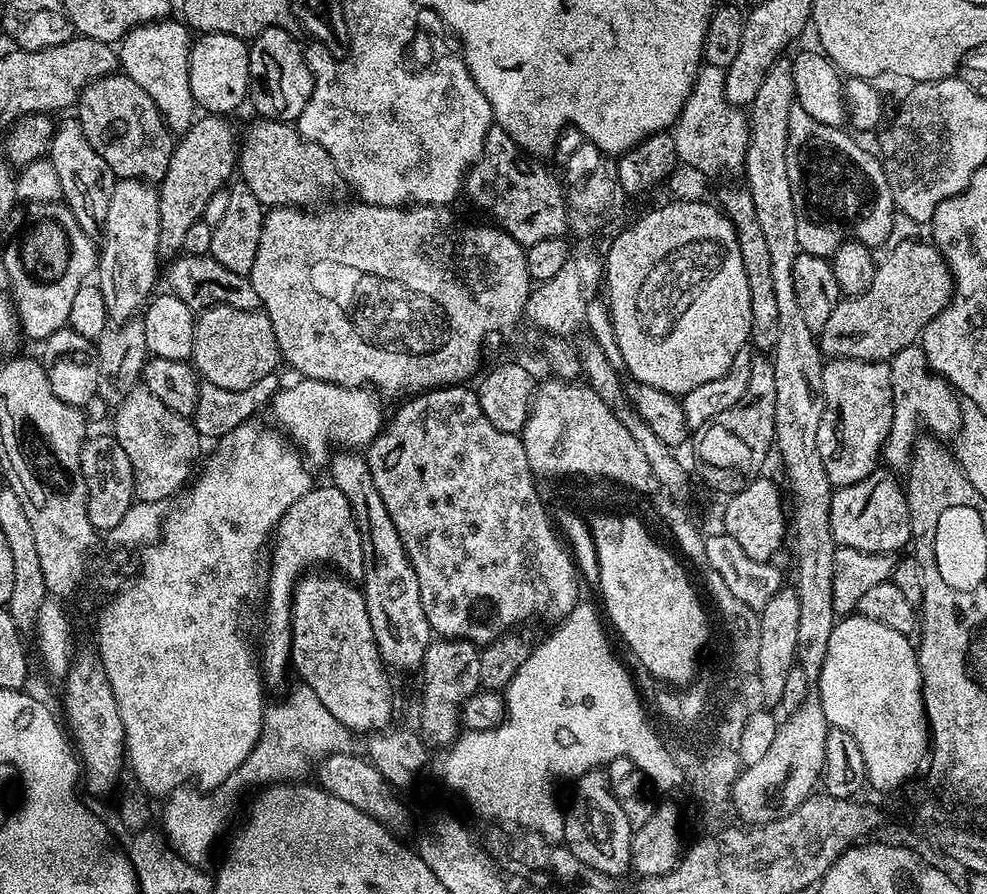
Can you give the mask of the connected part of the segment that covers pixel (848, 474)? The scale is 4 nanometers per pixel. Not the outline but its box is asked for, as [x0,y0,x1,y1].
[818,359,894,489]

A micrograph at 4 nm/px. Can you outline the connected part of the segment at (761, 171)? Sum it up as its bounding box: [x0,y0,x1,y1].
[742,60,799,284]

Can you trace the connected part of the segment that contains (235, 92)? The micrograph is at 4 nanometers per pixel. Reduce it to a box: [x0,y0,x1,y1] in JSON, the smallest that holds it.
[188,32,250,114]

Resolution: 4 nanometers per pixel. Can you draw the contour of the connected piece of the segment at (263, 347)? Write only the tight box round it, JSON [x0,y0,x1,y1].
[191,304,278,390]

